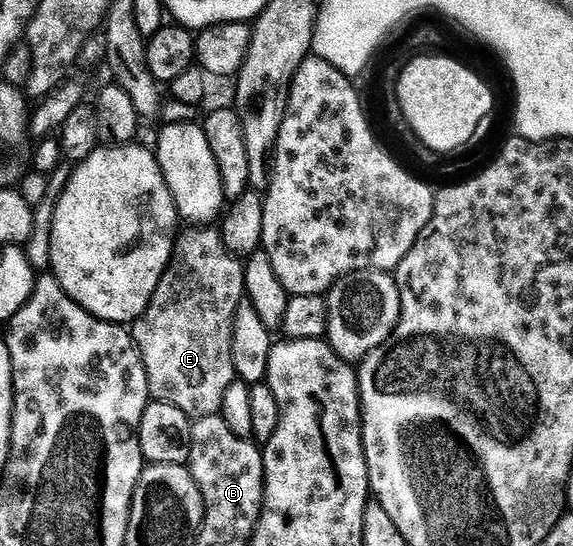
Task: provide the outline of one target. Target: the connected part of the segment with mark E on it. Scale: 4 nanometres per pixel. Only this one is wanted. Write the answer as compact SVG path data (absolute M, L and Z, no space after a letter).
M186 227L177 234L168 267L148 307L132 325L134 345L148 375L153 400L172 403L188 415L214 415L221 410L228 387L236 381L230 348L236 307L243 304L246 292L245 274L243 262L224 247L217 228Z

